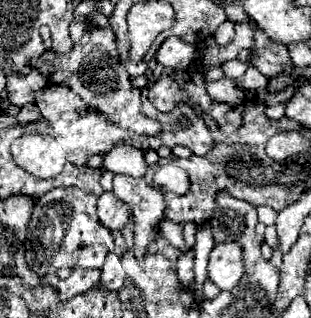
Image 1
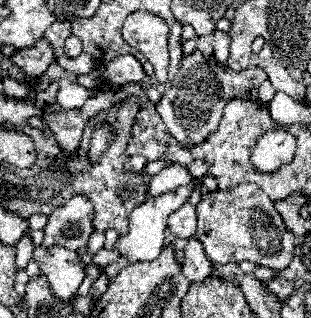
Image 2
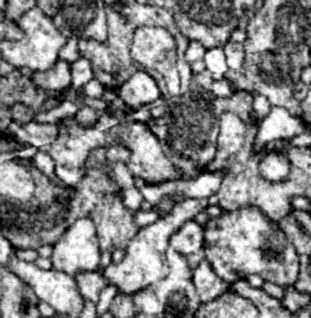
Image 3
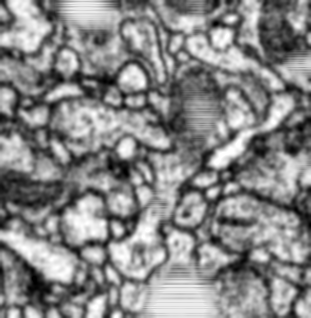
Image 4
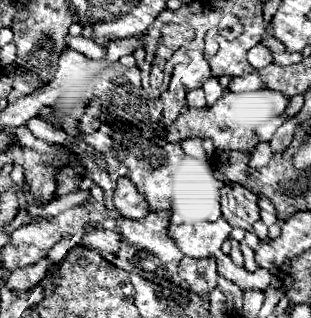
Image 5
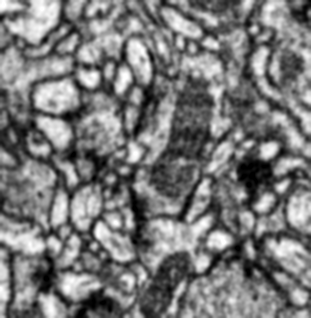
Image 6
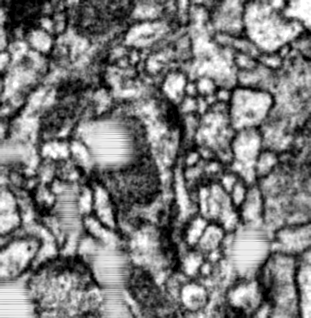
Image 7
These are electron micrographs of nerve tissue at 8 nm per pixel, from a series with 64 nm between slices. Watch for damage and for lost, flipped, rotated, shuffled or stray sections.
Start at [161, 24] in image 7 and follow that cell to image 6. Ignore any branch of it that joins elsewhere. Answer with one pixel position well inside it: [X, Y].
[177, 23]

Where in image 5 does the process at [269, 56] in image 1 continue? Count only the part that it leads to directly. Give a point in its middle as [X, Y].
[281, 58]

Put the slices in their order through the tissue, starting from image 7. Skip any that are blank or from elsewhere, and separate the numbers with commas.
7, 6, 5, 4, 3, 2, 1

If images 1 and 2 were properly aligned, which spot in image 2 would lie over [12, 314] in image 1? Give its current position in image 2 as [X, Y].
[303, 305]

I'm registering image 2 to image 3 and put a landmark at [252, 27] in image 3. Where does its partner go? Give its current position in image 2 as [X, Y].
[243, 19]

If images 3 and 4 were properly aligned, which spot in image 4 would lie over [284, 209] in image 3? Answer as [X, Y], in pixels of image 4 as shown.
[302, 187]

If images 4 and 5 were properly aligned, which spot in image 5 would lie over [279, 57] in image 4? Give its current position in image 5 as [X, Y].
[40, 69]

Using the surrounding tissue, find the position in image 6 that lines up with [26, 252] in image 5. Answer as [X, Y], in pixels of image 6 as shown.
[286, 260]

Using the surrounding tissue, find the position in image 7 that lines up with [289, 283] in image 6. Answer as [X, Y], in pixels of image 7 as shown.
[24, 277]

